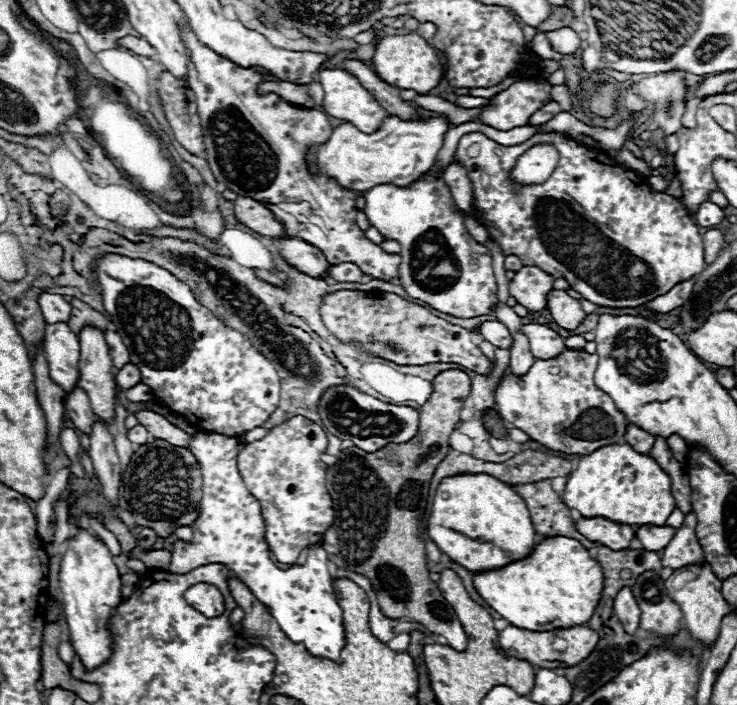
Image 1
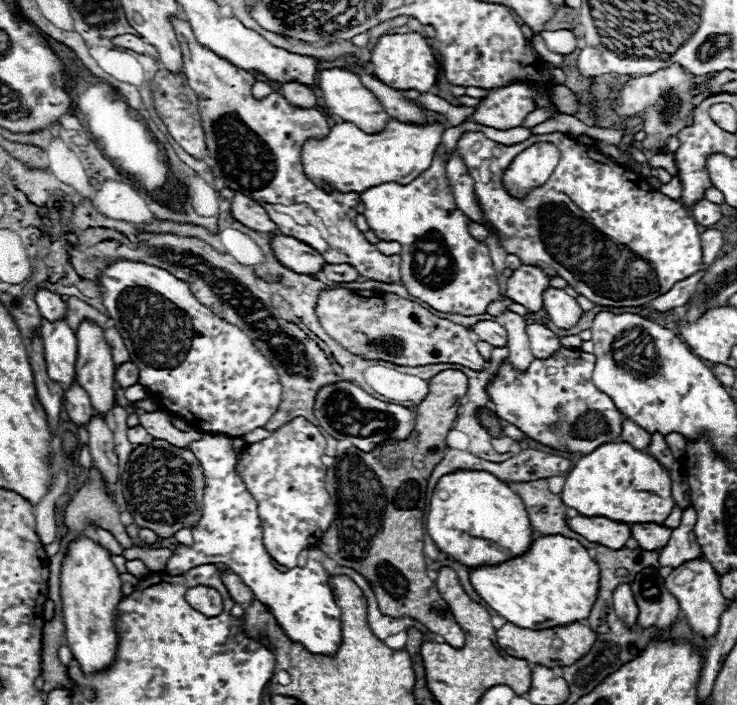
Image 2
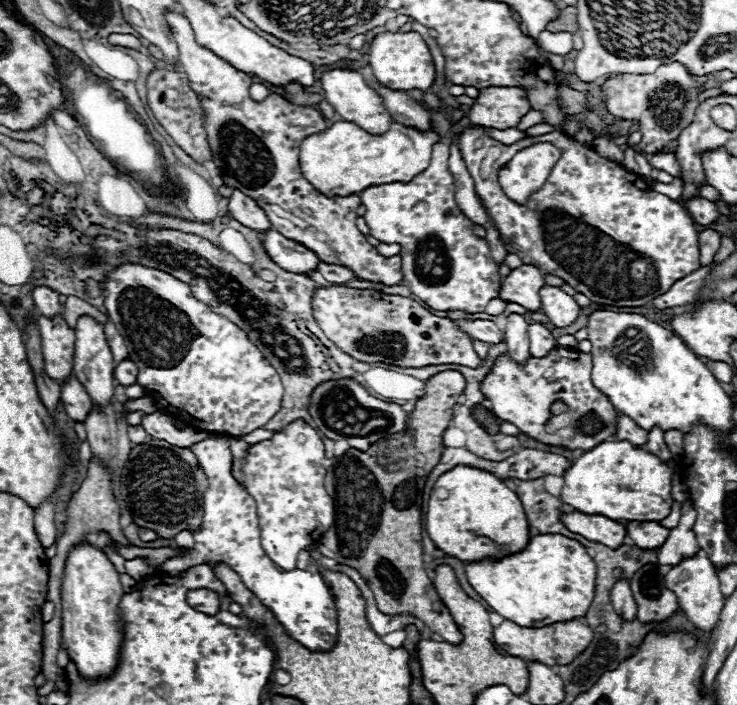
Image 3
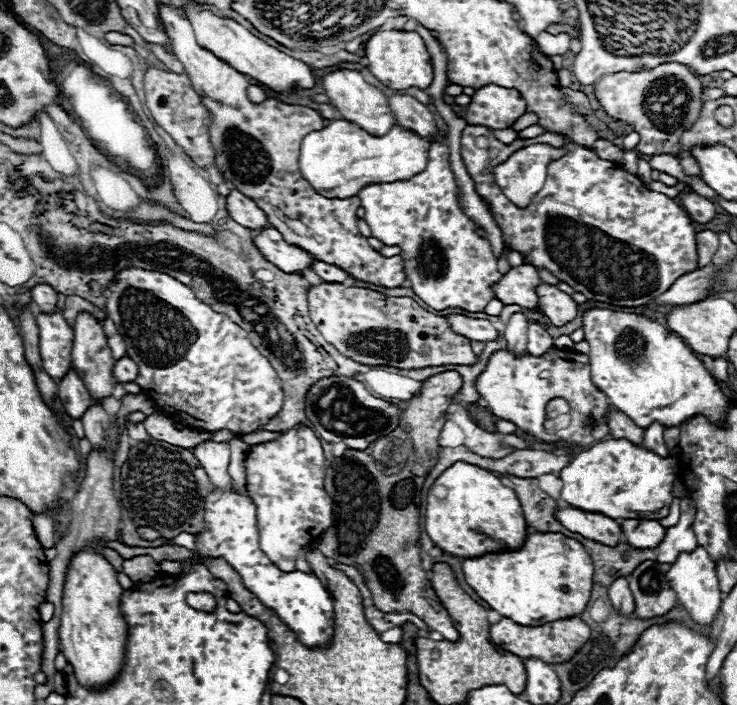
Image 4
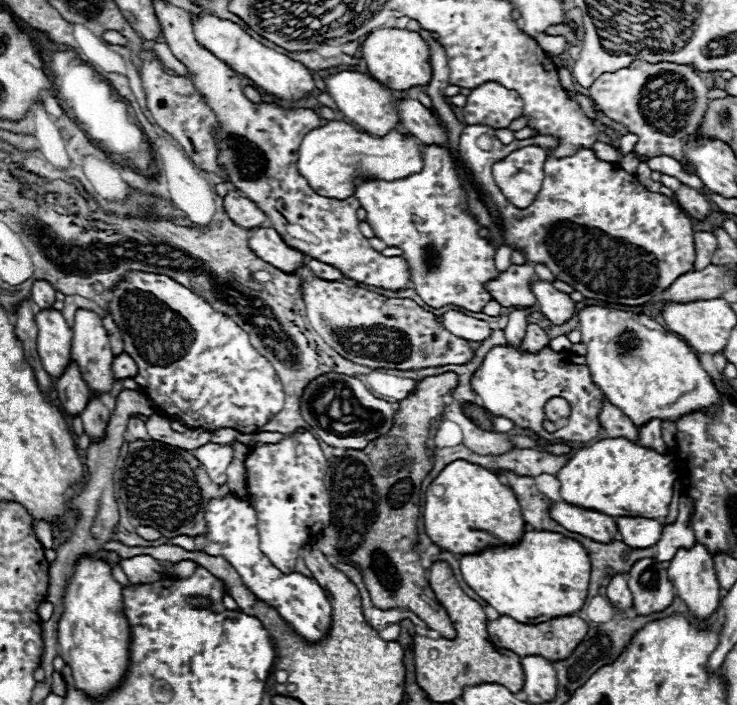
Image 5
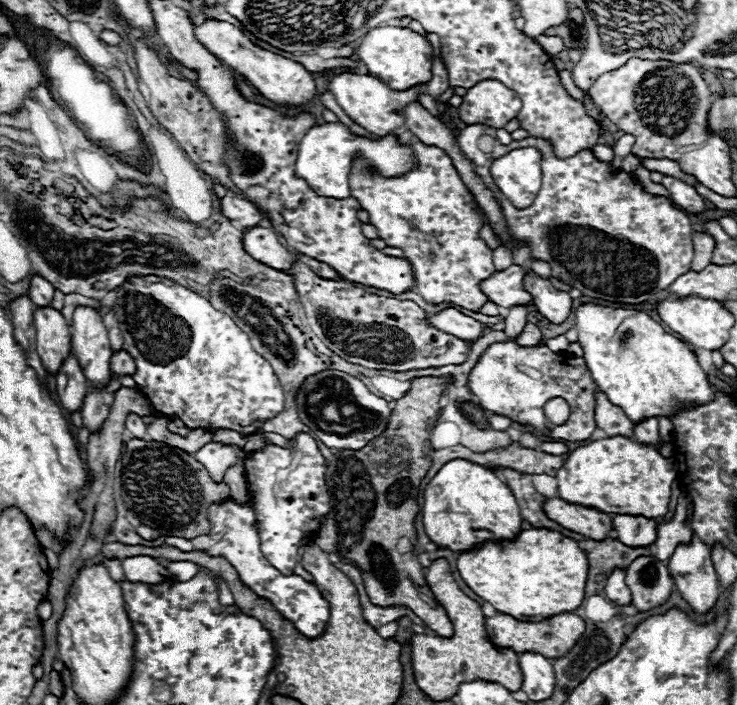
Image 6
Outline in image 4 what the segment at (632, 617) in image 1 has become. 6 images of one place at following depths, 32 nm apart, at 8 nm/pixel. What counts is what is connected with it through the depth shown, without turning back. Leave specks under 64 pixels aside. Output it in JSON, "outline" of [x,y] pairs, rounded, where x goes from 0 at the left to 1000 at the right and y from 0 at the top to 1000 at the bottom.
{"outline":[[[839,817],[828,834],[825,834],[825,848],[828,848],[828,857],[847,874],[852,874],[858,865],[860,865],[860,848],[858,848],[858,840],[852,834],[852,823],[849,817]]]}

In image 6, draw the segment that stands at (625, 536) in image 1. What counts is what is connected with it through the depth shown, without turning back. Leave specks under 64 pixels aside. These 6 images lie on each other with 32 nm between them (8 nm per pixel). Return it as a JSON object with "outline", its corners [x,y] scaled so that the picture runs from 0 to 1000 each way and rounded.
{"outline":[[[738,706],[735,723],[765,749],[792,757],[795,763],[825,763],[830,757],[830,735],[814,723],[765,712],[763,706]]]}

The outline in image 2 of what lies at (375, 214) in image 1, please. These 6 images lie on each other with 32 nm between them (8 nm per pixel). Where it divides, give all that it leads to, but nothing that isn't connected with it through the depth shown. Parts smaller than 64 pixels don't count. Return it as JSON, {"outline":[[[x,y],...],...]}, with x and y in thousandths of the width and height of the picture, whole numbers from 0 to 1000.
{"outline":[[[597,204],[589,216],[586,233],[578,244],[573,244],[567,252],[562,252],[556,261],[516,261],[494,270],[488,275],[494,292],[497,292],[497,315],[502,326],[516,338],[516,340],[535,340],[545,349],[545,374],[543,374],[543,389],[545,389],[545,403],[554,409],[554,414],[573,428],[578,428],[583,437],[597,440],[597,443],[621,443],[630,448],[643,448],[643,445],[657,445],[659,434],[676,423],[676,400],[673,400],[673,386],[670,374],[665,369],[662,349],[657,343],[649,343],[638,329],[635,329],[635,309],[619,295],[616,275],[611,255],[605,250],[605,210]]]}

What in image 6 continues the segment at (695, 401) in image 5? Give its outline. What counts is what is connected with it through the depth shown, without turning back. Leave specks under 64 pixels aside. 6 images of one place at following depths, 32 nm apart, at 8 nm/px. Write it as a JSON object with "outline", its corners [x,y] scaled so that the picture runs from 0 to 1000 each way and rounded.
{"outline":[[[795,428],[779,437],[779,454],[784,468],[784,488],[792,496],[790,508],[803,530],[803,539],[825,562],[825,567],[833,576],[844,579],[847,587],[852,587],[858,599],[868,599],[871,593],[879,593],[879,590],[909,590],[917,582],[917,573],[928,567],[958,573],[961,567],[969,565],[958,528],[950,522],[936,491],[923,479],[917,479],[898,460],[885,454],[877,443],[849,440],[849,437],[825,437],[825,434]]]}

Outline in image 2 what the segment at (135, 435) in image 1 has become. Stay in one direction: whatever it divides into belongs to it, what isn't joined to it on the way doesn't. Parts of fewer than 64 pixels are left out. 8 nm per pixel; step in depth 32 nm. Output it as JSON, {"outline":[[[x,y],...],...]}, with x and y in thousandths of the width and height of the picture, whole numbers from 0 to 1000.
{"outline":[[[187,601],[187,604],[182,604],[182,607],[174,607],[174,624],[176,624],[179,630],[195,630],[195,627],[206,627],[209,621]]]}

